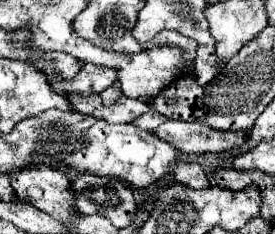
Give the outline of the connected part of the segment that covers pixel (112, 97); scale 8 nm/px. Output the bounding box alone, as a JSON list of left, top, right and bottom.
[102,83,122,105]

